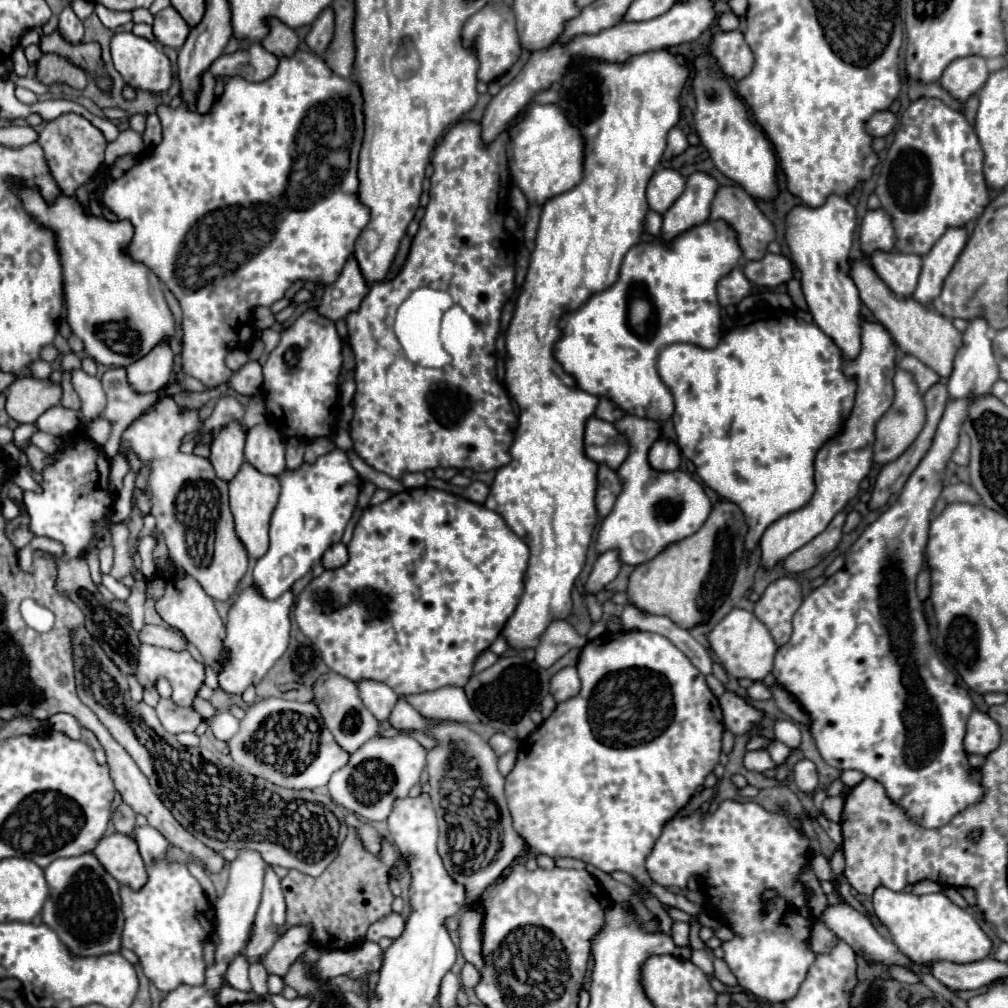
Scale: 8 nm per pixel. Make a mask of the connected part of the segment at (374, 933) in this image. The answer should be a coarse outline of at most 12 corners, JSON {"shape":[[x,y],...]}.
{"shape":[[389,914],[369,928],[367,940],[397,938],[403,916]]}

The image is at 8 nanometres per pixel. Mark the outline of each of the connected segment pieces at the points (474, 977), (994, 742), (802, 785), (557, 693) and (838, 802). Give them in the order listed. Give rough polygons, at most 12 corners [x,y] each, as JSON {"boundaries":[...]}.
{"boundaries":[[[465,964],[463,988],[475,988],[481,974],[473,964]],[[973,710],[967,720],[965,750],[989,754],[999,746],[999,724]],[[799,760],[793,768],[795,784],[813,792],[817,768],[811,760]],[[575,666],[561,668],[551,678],[555,702],[577,696]],[[825,798],[821,812],[827,820],[839,822],[845,800]]]}

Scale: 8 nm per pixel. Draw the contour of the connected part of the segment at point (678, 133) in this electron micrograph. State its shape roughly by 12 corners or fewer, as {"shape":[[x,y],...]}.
{"shape":[[673,128],[667,136],[663,158],[683,154],[687,138],[681,128]]}

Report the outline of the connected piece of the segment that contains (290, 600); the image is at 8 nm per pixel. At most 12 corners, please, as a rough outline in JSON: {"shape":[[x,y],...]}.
{"shape":[[255,584],[233,602],[219,674],[227,692],[259,684],[283,656],[293,590]]}

